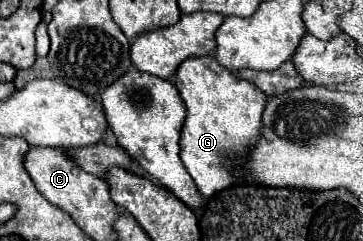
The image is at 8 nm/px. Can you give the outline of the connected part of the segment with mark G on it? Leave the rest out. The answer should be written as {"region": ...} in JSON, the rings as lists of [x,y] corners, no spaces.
{"region":[[[214,55],[186,59],[174,75],[174,85],[186,105],[186,121],[180,139],[182,163],[198,191],[204,197],[212,197],[220,189],[240,183],[242,175],[232,171],[232,167],[242,165],[262,137],[266,95],[256,89],[256,85],[242,81],[224,69]]]}

